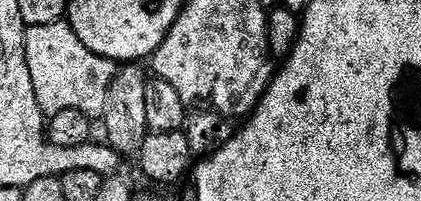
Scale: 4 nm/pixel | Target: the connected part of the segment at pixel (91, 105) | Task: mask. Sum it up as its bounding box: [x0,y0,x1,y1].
[24,19,118,118]

